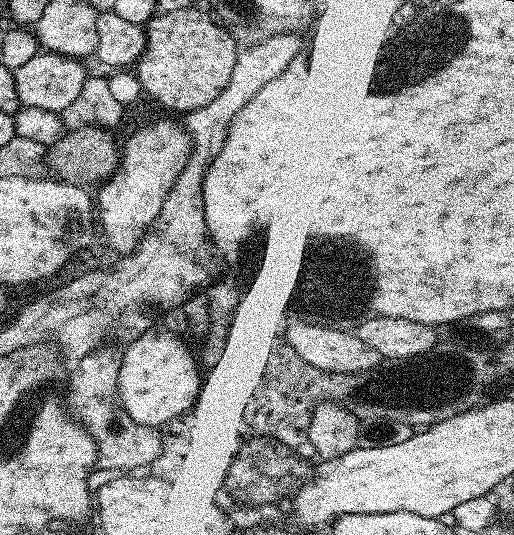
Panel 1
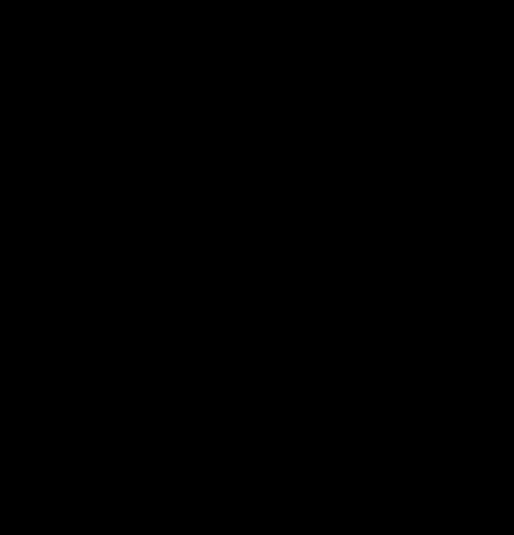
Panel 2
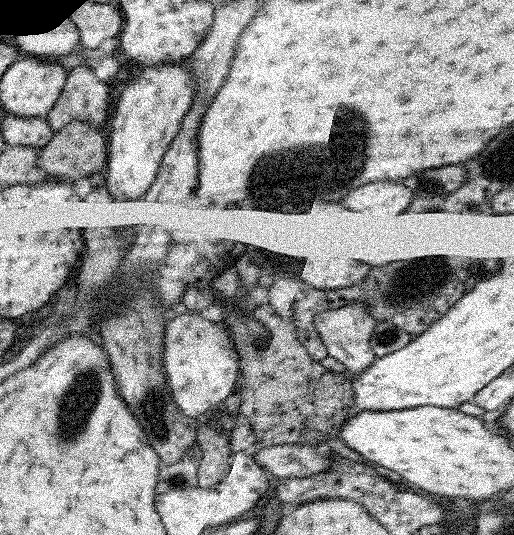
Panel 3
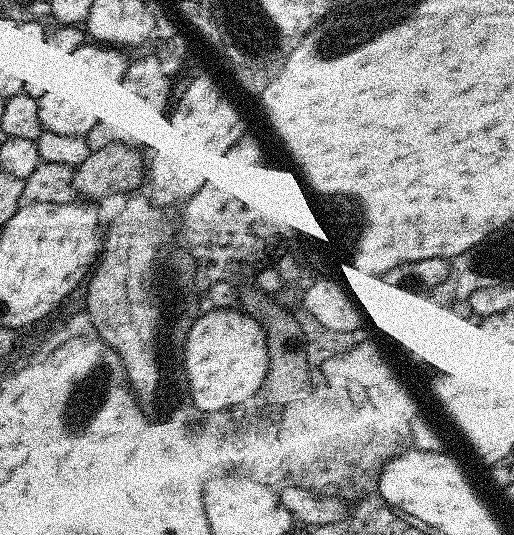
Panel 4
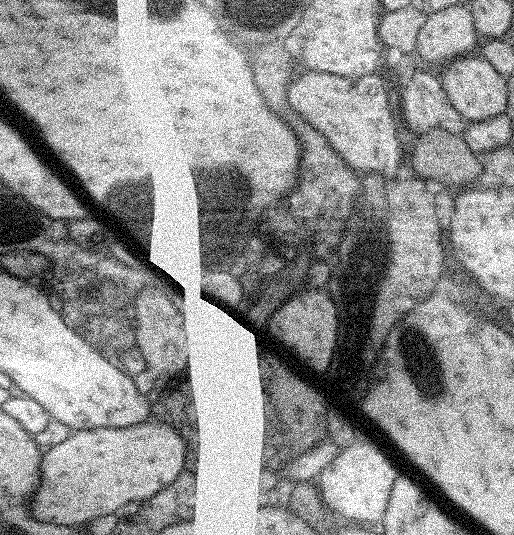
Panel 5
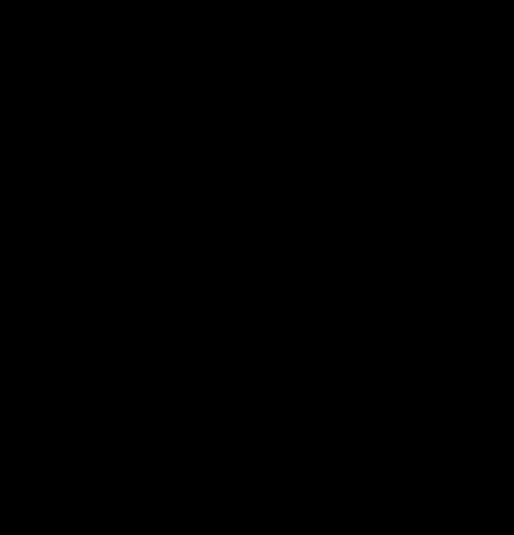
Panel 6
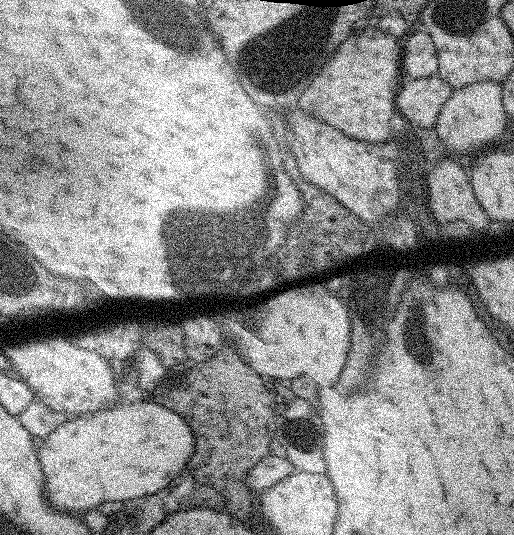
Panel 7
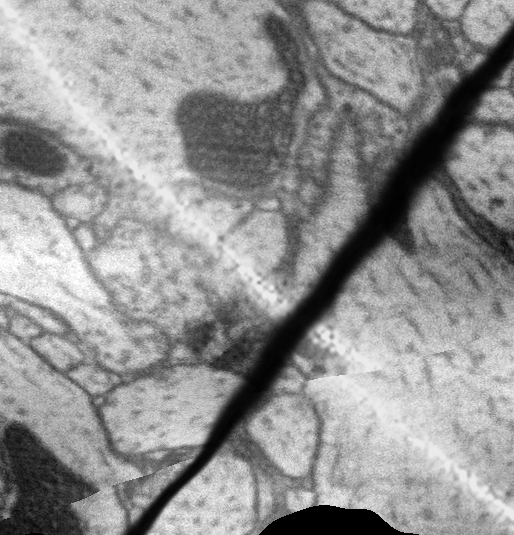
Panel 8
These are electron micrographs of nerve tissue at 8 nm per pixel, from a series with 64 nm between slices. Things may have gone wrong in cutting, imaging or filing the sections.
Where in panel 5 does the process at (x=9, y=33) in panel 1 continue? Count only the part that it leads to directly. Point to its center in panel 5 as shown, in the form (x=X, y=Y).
(x=500, y=54)

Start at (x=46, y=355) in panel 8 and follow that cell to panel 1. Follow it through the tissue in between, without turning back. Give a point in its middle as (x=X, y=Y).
(x=473, y=515)

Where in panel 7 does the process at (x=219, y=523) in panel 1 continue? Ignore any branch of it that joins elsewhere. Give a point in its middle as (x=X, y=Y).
(x=304, y=508)

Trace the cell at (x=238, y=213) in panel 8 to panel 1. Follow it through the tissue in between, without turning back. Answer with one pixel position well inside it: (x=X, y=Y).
(x=394, y=338)

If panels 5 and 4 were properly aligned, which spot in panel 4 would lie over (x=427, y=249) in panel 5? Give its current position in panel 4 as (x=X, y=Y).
(x=109, y=272)

